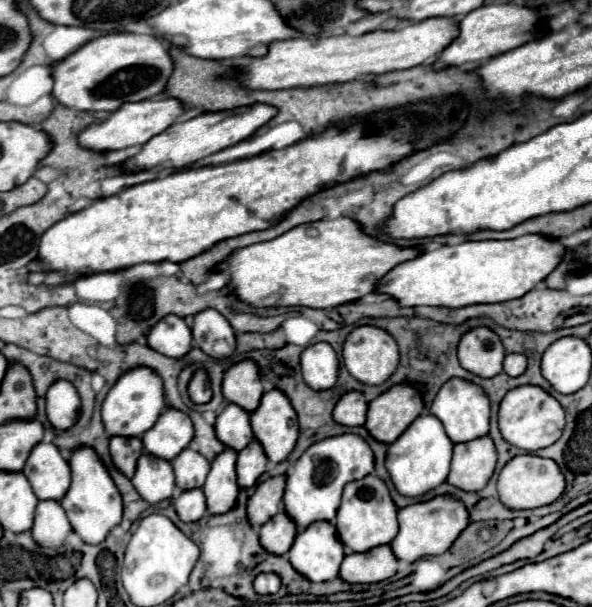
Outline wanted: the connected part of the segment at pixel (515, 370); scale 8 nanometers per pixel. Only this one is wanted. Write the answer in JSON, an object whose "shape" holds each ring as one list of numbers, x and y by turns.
{"shape":[[508,353,506,359,504,359,504,371,508,375,512,375,512,377,518,377,518,375,524,373,526,363,528,363,528,359,524,355,520,355,520,353]]}

